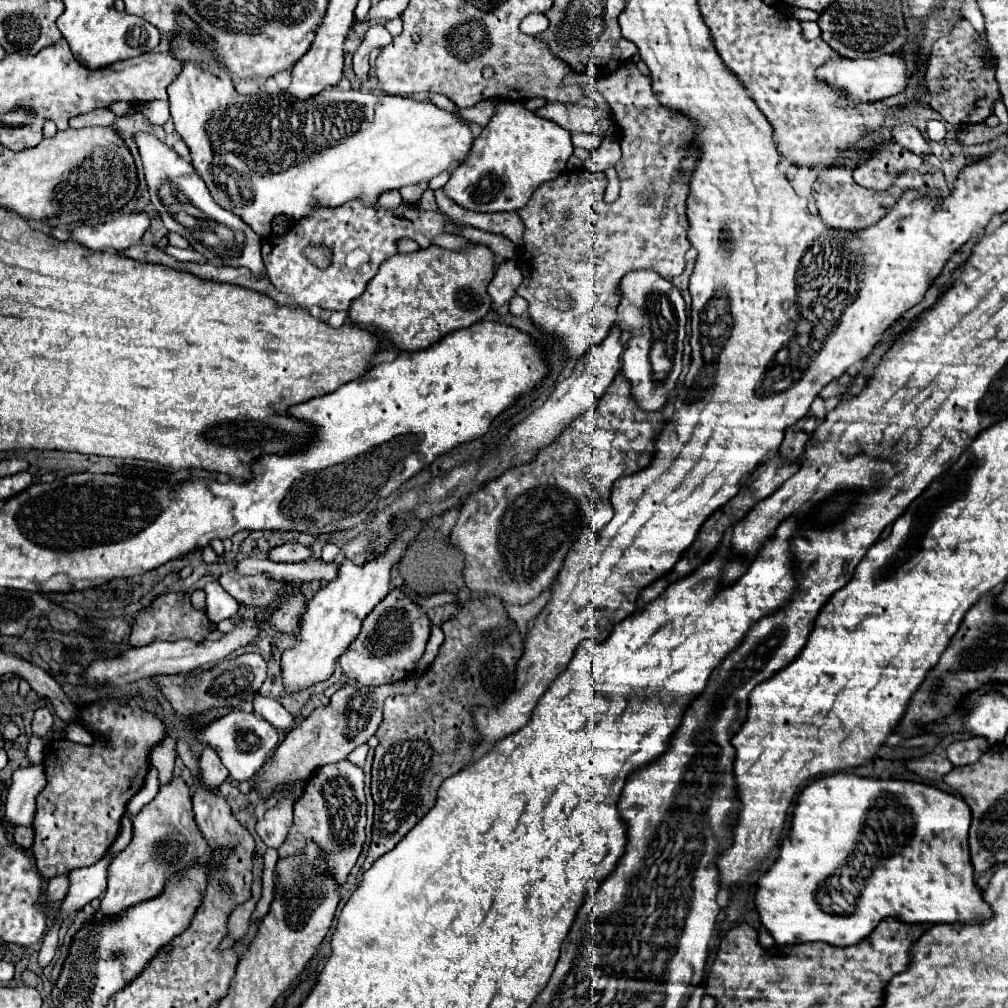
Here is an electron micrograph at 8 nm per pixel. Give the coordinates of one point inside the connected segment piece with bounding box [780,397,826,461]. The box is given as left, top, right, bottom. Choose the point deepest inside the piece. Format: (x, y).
(797, 436)

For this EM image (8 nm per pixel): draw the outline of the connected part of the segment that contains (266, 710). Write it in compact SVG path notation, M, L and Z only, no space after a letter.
M260 693L254 697L254 713L264 717L276 729L292 729L294 727L294 717L290 713L286 713L286 709L278 701L264 697Z

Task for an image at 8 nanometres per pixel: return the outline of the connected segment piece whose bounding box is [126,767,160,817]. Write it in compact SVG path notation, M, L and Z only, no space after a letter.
M150 767L148 769L148 775L146 775L146 781L144 781L144 787L130 799L130 803L128 803L128 811L126 811L126 815L128 817L136 817L138 813L140 813L140 809L144 807L144 805L148 805L154 797L156 797L156 793L158 793L158 775L156 775L156 769L154 767Z

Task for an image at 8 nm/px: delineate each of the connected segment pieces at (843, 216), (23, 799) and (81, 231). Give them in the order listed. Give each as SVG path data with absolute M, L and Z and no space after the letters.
M848 159L846 163L834 165L834 167L826 169L826 173L820 173L820 177L816 179L816 183L812 187L812 197L816 199L822 221L834 229L854 231L854 229L864 229L868 225L874 225L878 219L884 217L884 213L890 211L890 207L898 199L898 193L900 193L898 183L884 191L866 189L866 187L860 187L854 183L854 179L852 179L854 169L856 169L856 161Z
M30 765L24 769L16 769L12 775L12 785L6 795L4 817L10 825L30 827L36 811L36 797L46 787L44 765Z
M144 211L122 213L112 221L100 225L84 225L72 231L72 239L94 251L124 251L130 245L140 243L142 235L150 227L150 215Z

